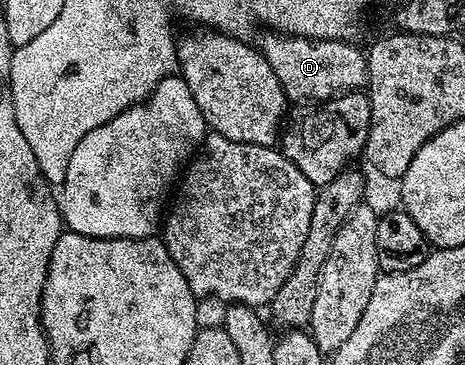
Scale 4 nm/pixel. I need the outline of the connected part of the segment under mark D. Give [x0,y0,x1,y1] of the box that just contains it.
[257,31,367,103]

